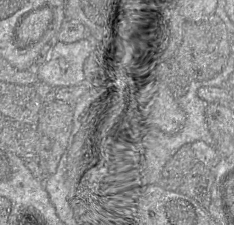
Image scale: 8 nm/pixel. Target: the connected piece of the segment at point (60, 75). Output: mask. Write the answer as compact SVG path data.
M90 38L70 43L57 41L49 59L34 69L39 81L56 88L85 84L84 62L93 53L93 44Z

